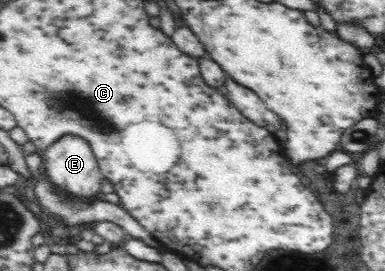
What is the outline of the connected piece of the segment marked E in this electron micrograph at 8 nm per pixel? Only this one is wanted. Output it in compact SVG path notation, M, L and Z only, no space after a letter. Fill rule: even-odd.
M64 135L42 151L41 155L46 155L46 157L42 156L42 159L43 163L46 163L48 178L58 188L64 188L76 196L84 196L85 199L90 199L101 191L100 185L104 176L100 173L100 164L97 162L96 154L93 153L92 145L86 138Z

